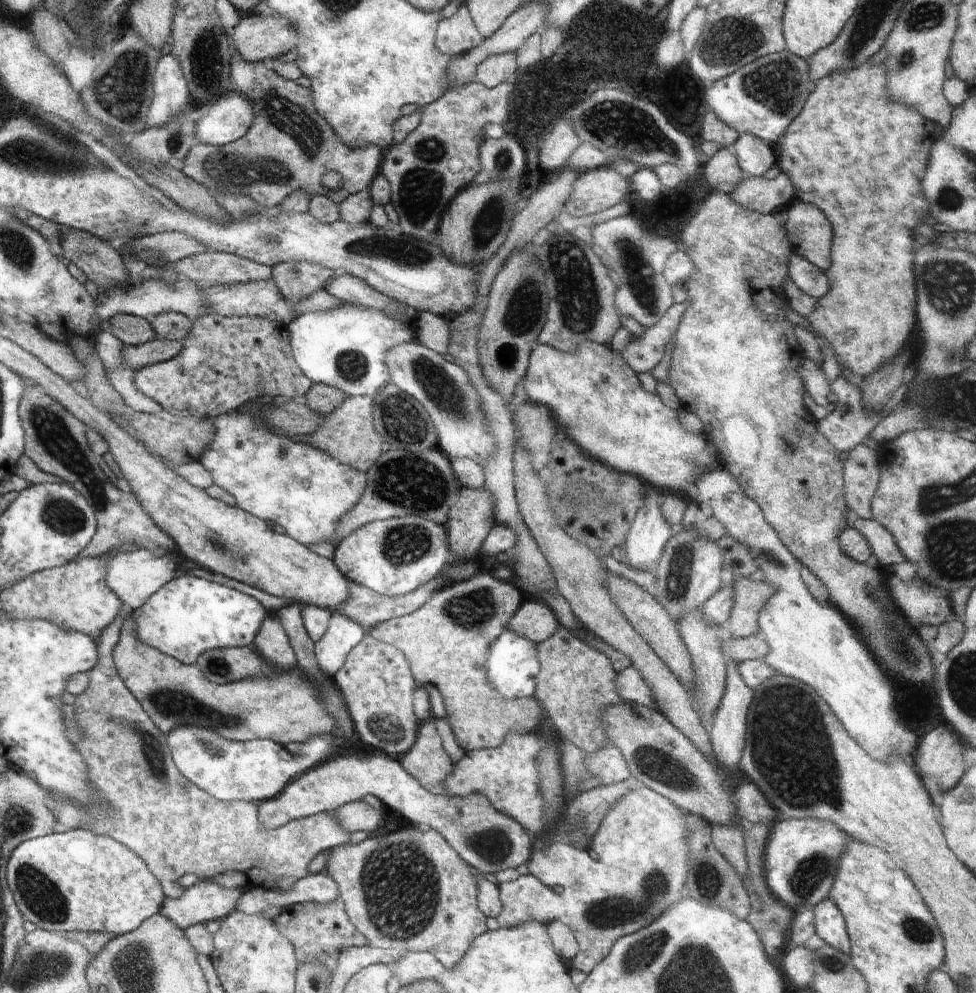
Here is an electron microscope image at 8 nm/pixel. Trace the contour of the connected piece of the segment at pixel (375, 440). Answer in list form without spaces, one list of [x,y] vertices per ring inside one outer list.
[[[348,397],[332,414],[325,416],[326,420],[312,434],[295,439],[300,440],[300,442],[306,442],[306,444],[330,454],[334,460],[350,466],[354,470],[368,472],[383,453],[383,440],[374,426],[373,408],[374,402],[372,402],[371,397]]]

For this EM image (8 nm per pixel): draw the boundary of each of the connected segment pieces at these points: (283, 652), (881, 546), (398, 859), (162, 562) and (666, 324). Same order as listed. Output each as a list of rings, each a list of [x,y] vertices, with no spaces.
[[[268,612],[253,644],[256,652],[268,662],[272,662],[276,670],[294,670],[296,668],[295,652],[292,650],[286,630],[278,622],[276,612]]]
[[[849,511],[847,522],[850,528],[858,530],[866,538],[872,554],[878,558],[878,562],[882,566],[890,566],[894,562],[908,562],[902,552],[898,550],[892,534],[878,521],[860,518]]]
[[[412,825],[408,828],[398,828],[398,830],[383,836],[366,838],[358,844],[342,844],[340,846],[334,846],[334,848],[324,850],[322,853],[325,854],[327,860],[325,871],[338,885],[339,896],[343,900],[344,910],[352,923],[352,926],[354,926],[354,928],[368,940],[370,947],[386,950],[392,949],[400,952],[402,952],[402,950],[430,952],[430,954],[434,954],[438,959],[438,962],[441,962],[446,968],[452,970],[458,962],[462,961],[462,958],[464,958],[464,955],[468,948],[470,948],[470,944],[472,944],[474,938],[487,931],[487,917],[485,914],[482,914],[482,911],[478,908],[478,882],[476,882],[478,876],[484,878],[485,875],[478,872],[475,868],[472,868],[466,860],[462,860],[460,854],[446,842],[446,838],[444,838],[438,830],[429,827],[420,830],[420,828]]]
[[[140,549],[134,552],[125,552],[114,554],[108,558],[108,570],[106,570],[106,586],[122,600],[131,610],[136,610],[144,605],[144,602],[150,598],[159,588],[162,588],[167,582],[174,580],[180,570],[180,554],[167,554],[159,557],[153,549]]]
[[[688,300],[683,303],[674,303],[656,326],[645,328],[642,336],[637,338],[632,336],[628,344],[624,346],[621,352],[622,358],[625,358],[636,374],[650,373],[662,360],[666,346],[678,330],[680,318],[687,304]]]

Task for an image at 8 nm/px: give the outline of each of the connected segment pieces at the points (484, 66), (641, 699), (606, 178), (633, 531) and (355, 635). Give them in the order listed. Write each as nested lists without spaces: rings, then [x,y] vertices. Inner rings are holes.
[[[504,52],[504,54],[490,54],[482,64],[478,65],[474,80],[493,89],[499,84],[506,84],[518,70],[516,52]]]
[[[628,667],[616,673],[616,692],[626,702],[635,702],[646,706],[648,710],[660,713],[660,708],[656,706],[648,684],[634,667]]]
[[[606,166],[585,171],[572,184],[572,194],[564,211],[572,216],[588,216],[612,208],[622,202],[630,190],[630,180],[616,168]]]
[[[647,485],[648,492],[646,492],[644,498],[644,506],[638,508],[631,527],[625,530],[624,535],[624,550],[626,550],[624,556],[628,560],[627,565],[632,570],[638,570],[638,572],[654,571],[663,554],[664,546],[666,546],[666,543],[673,535],[672,526],[666,522],[666,518],[662,516],[662,510],[660,510],[660,494],[663,492],[658,490],[656,486]]]
[[[336,610],[332,612],[326,634],[314,643],[314,656],[320,670],[330,679],[344,666],[350,650],[362,642],[367,632],[358,622]]]

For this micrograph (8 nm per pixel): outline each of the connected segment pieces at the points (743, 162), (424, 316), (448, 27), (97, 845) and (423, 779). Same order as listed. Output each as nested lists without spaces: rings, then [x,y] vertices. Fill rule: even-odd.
[[[743,133],[732,146],[740,168],[752,177],[763,177],[777,164],[777,155],[771,146],[757,136]]]
[[[419,311],[416,330],[418,330],[418,343],[422,346],[440,355],[448,353],[450,328],[443,317],[430,311]]]
[[[465,4],[448,18],[440,19],[434,39],[434,46],[442,54],[458,56],[478,48],[486,36],[478,32]]]
[[[86,830],[52,833],[22,842],[10,855],[7,883],[14,902],[25,920],[45,931],[99,932],[122,936],[134,932],[142,922],[158,915],[164,894],[159,880],[146,868],[142,858],[108,836],[98,836]]]
[[[434,721],[420,724],[414,746],[406,754],[398,756],[398,762],[418,780],[422,788],[432,794],[446,795],[446,778],[452,774],[454,763],[444,752]]]

